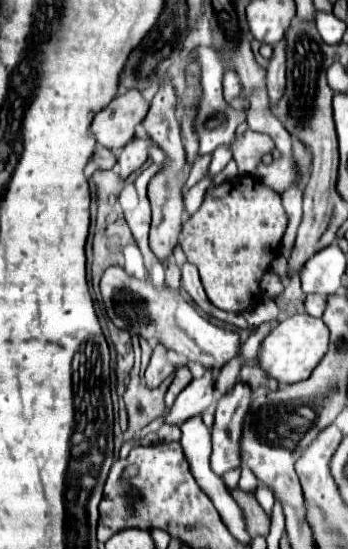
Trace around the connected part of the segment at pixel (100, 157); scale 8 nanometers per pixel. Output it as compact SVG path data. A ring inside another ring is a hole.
M96 147L94 154L91 158L91 161L97 163L99 169L101 170L109 170L113 169L115 166L117 159L113 155L112 152L109 151L107 148L104 147ZM106 150L106 151L101 151Z

